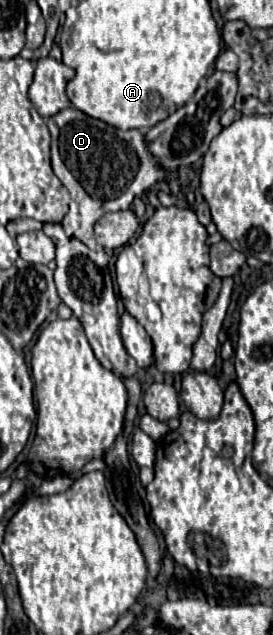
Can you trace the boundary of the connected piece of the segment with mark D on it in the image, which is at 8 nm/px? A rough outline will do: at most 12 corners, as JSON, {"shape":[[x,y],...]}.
{"shape":[[73,106],[55,124],[53,172],[71,194],[61,226],[95,248],[105,212],[175,172],[143,132]]}

